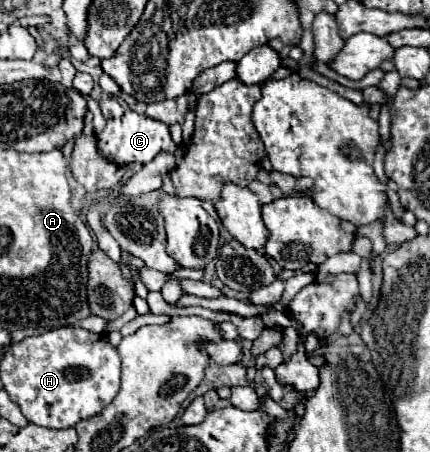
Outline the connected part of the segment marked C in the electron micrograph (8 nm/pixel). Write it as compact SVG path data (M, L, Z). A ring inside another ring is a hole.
M125 110L125 114L121 118L107 120L107 126L97 136L97 148L99 148L101 156L107 158L109 162L127 166L127 164L147 164L161 152L173 152L175 142L171 140L167 124L155 122L153 118L147 118L133 110Z

